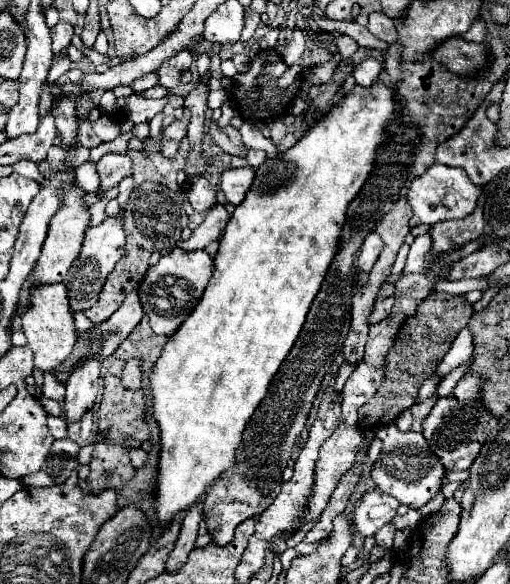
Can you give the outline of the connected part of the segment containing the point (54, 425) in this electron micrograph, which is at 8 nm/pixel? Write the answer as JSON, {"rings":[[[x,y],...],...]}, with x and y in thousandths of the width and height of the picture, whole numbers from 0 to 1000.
{"rings":[[[96,712],[92,716],[92,729],[96,729],[96,740],[108,747],[108,750],[127,750],[131,747],[131,726],[124,716],[116,712]]]}

